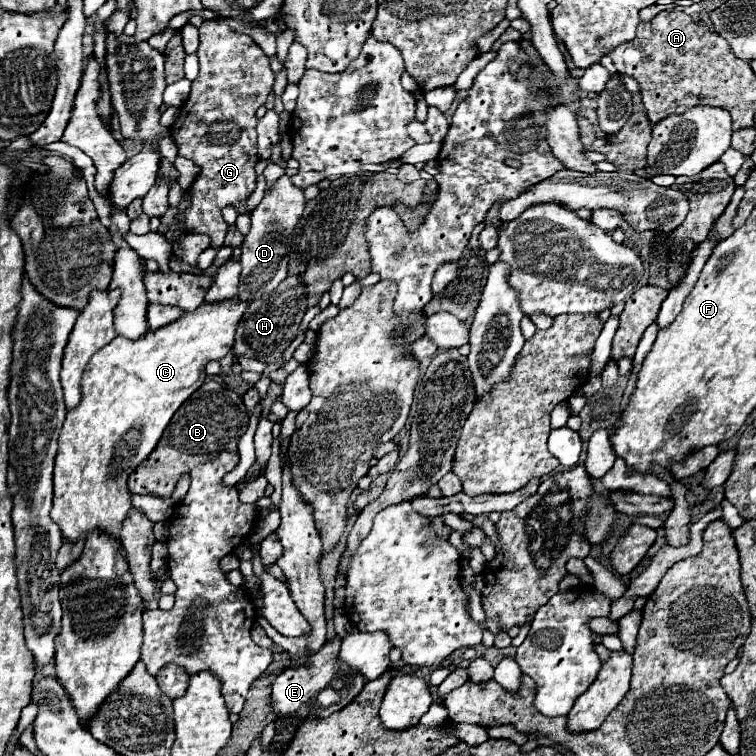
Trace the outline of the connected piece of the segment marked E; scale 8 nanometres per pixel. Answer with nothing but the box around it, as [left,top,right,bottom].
[273,636,367,718]

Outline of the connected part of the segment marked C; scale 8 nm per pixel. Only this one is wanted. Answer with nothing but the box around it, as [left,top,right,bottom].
[51,298,249,540]

